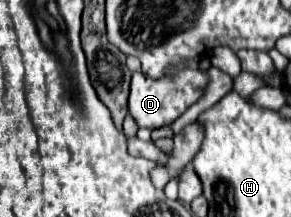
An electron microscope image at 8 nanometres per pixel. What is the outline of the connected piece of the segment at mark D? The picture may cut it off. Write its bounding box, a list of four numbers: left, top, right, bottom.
[128,72,208,128]

